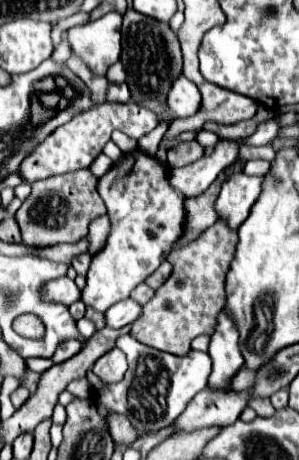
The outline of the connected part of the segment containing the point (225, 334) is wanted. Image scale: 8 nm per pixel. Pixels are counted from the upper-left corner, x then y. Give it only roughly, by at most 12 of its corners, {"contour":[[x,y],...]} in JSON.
{"contour":[[225,312],[211,336],[211,390],[231,390],[243,366],[239,334]]}

